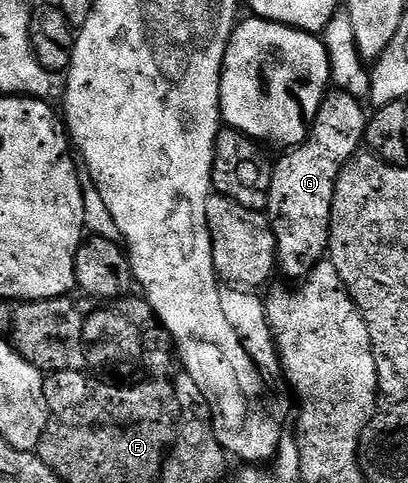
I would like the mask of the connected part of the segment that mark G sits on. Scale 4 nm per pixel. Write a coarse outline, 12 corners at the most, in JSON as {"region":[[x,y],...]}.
{"region":[[335,88],[274,163],[265,211],[278,269],[324,261],[341,168],[364,103]]}

